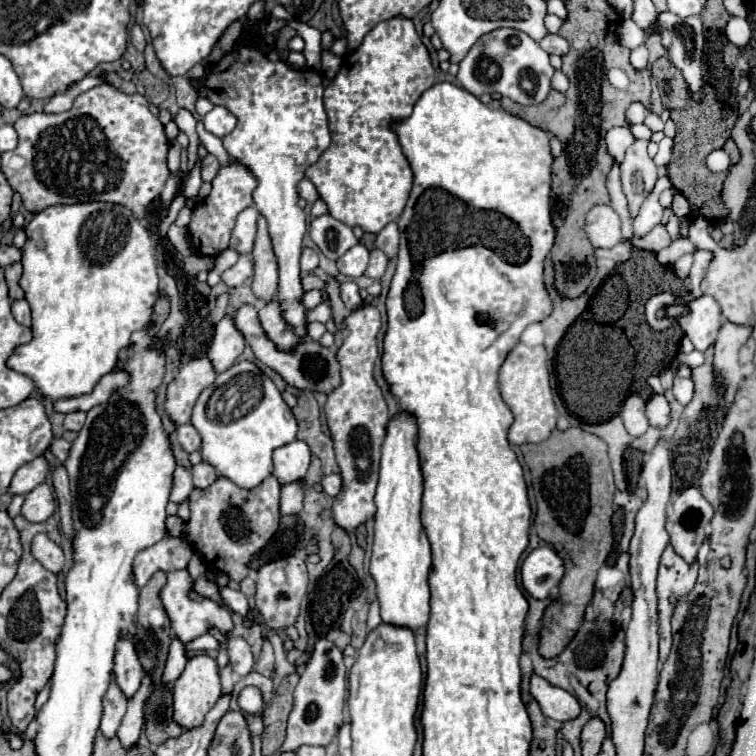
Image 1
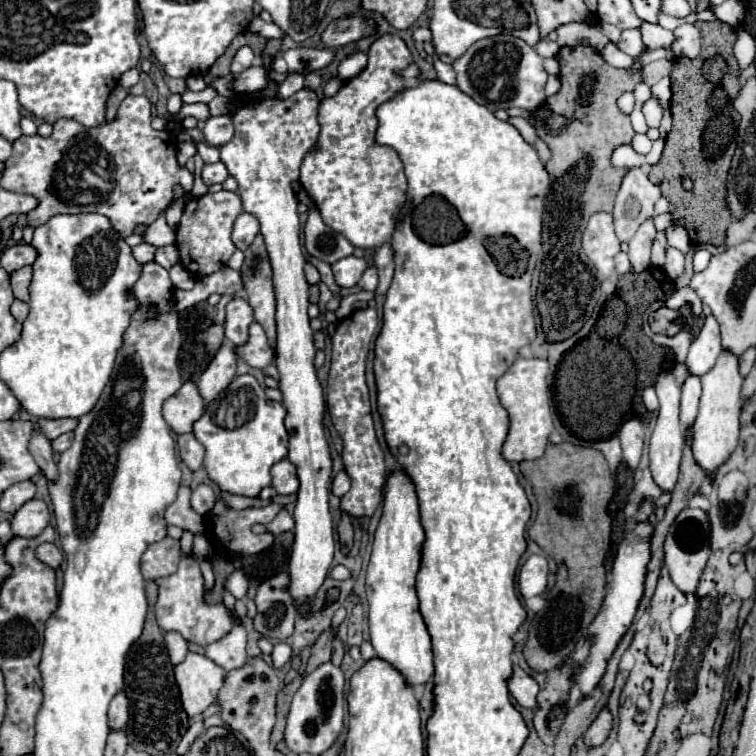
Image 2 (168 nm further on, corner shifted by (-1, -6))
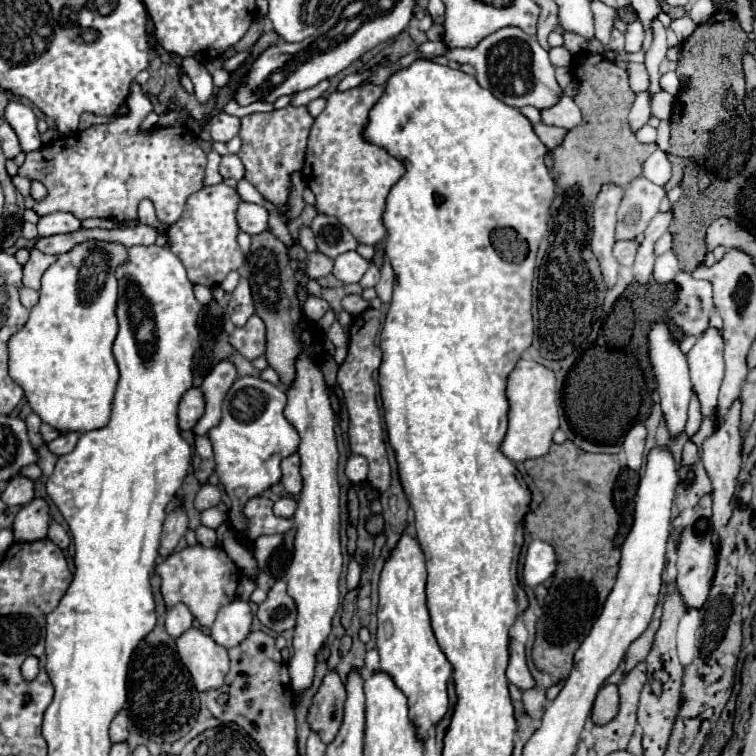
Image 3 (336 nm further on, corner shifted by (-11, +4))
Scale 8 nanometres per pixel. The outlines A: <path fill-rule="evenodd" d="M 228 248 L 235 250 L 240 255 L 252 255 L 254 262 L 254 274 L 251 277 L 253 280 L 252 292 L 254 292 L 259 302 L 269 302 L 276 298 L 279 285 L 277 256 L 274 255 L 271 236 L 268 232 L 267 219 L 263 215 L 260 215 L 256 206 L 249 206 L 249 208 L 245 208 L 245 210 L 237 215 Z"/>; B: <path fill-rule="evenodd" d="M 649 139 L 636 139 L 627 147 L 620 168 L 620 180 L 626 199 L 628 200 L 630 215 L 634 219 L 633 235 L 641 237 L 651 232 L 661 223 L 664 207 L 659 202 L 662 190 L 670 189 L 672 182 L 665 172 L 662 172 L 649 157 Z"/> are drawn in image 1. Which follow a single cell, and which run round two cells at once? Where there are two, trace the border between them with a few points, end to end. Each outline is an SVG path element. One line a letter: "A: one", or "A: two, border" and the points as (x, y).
A: two, border (259, 214), (256, 222), (253, 247), (250, 251), (251, 254)
B: two, border (661, 171), (651, 191), (644, 198), (633, 218)

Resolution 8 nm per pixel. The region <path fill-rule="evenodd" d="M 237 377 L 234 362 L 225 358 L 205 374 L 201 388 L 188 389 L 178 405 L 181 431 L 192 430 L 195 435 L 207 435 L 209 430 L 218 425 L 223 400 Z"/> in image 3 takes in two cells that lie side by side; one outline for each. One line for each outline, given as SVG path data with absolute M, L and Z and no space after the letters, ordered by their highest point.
M225 358L218 361L202 382L202 392L205 398L205 412L193 428L195 435L207 435L207 432L218 425L221 420L223 400L236 381L238 373L232 360Z
M191 387L187 390L178 405L178 425L181 431L192 430L205 412L205 398L202 389Z

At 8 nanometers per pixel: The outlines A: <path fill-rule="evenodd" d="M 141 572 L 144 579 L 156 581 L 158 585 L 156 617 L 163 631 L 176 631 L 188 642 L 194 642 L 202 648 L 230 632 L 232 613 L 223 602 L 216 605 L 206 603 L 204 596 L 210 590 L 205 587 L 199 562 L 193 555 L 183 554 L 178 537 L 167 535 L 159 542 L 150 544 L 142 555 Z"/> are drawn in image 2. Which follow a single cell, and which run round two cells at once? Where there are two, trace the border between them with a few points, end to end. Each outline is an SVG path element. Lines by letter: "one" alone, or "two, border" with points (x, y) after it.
A: two, border (182, 553), (176, 569), (170, 575), (160, 576), (154, 580)

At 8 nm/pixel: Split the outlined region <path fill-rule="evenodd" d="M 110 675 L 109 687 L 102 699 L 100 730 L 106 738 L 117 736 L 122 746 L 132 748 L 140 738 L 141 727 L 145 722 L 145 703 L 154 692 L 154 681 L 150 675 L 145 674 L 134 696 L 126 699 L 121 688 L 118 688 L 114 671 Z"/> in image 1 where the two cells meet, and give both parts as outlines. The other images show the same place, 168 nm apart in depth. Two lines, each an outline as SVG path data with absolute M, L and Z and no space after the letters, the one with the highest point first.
M114 671L110 672L111 680L109 687L105 691L104 699L102 699L102 717L100 721L100 730L106 738L112 739L117 734L120 723L127 709L125 694L118 688Z
M144 675L140 688L132 698L128 699L127 709L117 730L116 736L122 746L132 748L137 745L139 734L144 725L145 703L154 692L154 681L150 675Z

